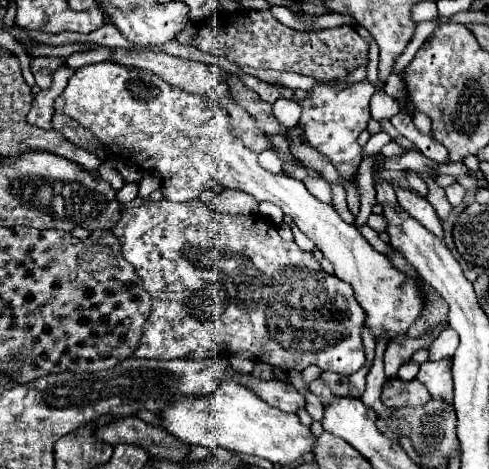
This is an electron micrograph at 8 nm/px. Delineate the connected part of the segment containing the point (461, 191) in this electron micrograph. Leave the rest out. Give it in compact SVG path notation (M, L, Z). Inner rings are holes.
M454 182L452 186L448 186L446 192L448 192L448 202L450 202L452 206L458 206L458 204L464 200L464 196L466 196L466 188L460 186L458 182Z

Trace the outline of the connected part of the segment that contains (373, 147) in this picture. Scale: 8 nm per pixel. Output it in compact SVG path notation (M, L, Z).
M380 132L371 135L369 141L363 147L363 158L370 156L372 154L379 153L382 147L390 141L391 141L390 136L385 132Z

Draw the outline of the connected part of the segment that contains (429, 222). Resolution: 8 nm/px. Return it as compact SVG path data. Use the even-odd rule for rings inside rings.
M394 186L394 190L396 190L396 196L398 196L398 204L400 204L410 216L414 216L426 230L434 232L434 236L438 236L438 238L444 240L442 222L438 220L438 214L436 214L436 210L432 208L432 204L430 204L426 198L422 198L422 196L418 196L416 192L412 192L412 190L398 188L398 186Z

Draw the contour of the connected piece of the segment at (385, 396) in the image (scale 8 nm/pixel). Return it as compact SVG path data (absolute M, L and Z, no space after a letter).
M398 378L386 380L382 390L382 400L388 406L424 406L432 400L428 388L420 380L402 382Z

